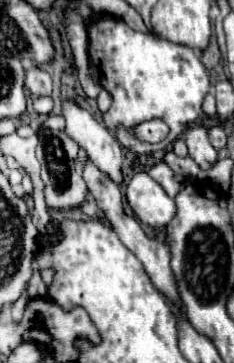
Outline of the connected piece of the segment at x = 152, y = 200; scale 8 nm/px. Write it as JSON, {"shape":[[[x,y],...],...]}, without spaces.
{"shape":[[[138,172],[132,176],[126,198],[134,216],[144,226],[154,230],[162,230],[164,226],[168,226],[168,222],[176,214],[174,200],[148,172]]]}

